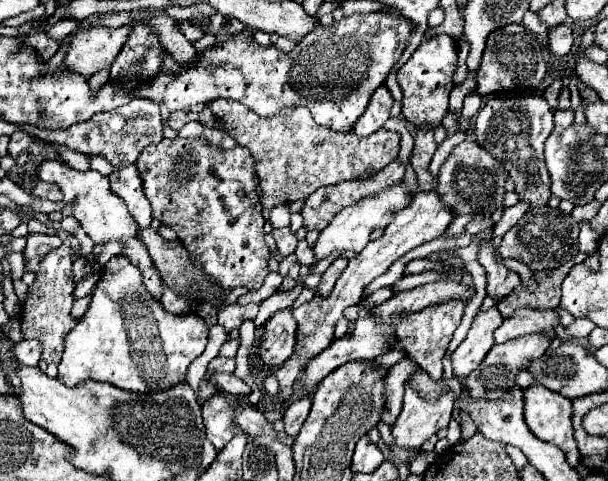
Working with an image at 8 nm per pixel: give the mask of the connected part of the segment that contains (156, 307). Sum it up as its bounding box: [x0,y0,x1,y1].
[59,255,209,393]

